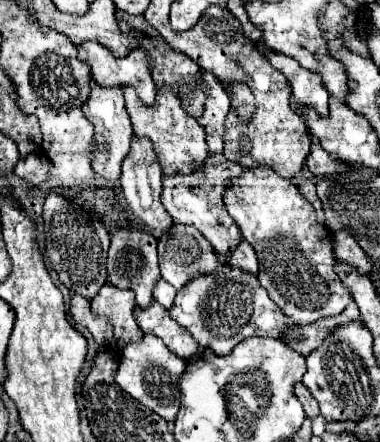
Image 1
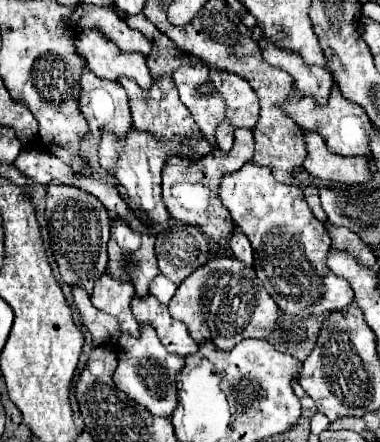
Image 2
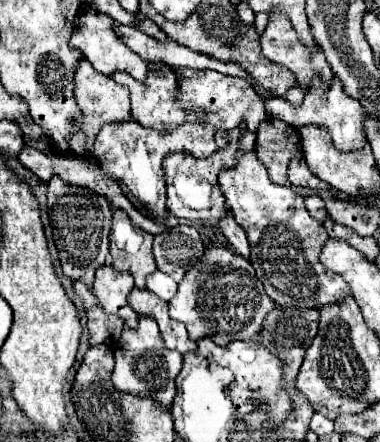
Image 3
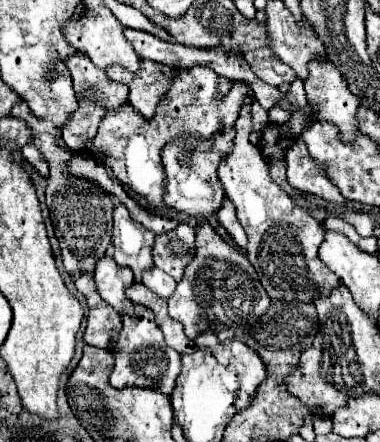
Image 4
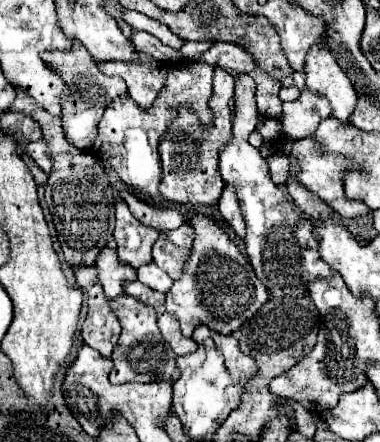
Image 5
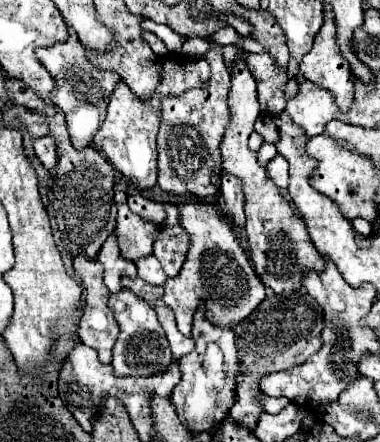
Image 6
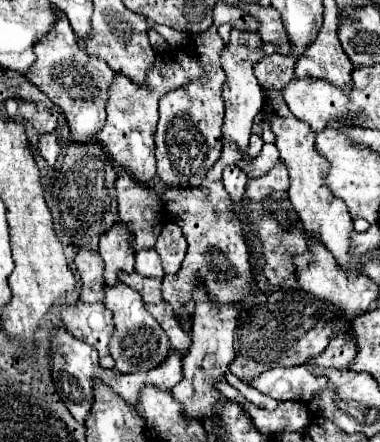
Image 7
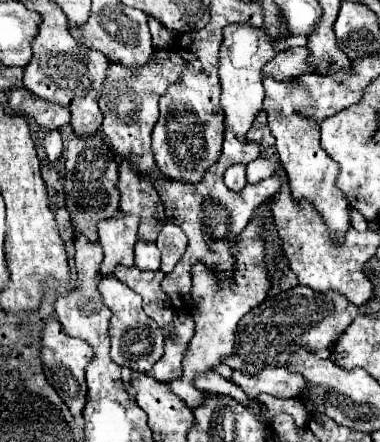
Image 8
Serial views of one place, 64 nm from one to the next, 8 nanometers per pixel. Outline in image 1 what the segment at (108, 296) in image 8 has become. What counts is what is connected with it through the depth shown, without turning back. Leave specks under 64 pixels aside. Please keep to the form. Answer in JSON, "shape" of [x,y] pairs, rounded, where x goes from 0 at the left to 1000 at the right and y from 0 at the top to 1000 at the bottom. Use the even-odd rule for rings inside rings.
{"shape":[[[384,756],[374,774],[347,774],[332,778],[321,810],[316,810],[316,833],[305,842],[305,864],[311,873],[337,887],[347,900],[368,905],[384,923],[426,941],[437,955],[458,955],[463,937],[474,928],[474,887],[468,887],[468,855],[489,833],[489,814],[458,805],[421,765]]]}

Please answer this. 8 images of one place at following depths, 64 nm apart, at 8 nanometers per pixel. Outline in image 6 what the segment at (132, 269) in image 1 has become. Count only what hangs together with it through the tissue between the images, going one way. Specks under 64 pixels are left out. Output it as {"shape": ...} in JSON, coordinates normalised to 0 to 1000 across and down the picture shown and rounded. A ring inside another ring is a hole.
{"shape":[[[305,416],[300,421],[300,457],[311,466],[311,493],[305,493],[305,538],[316,570],[332,588],[363,593],[368,584],[384,584],[400,575],[405,543],[421,525],[421,511],[405,511],[395,502],[379,502],[368,489],[358,489],[337,462],[332,462],[332,439],[337,421],[332,416]]]}

